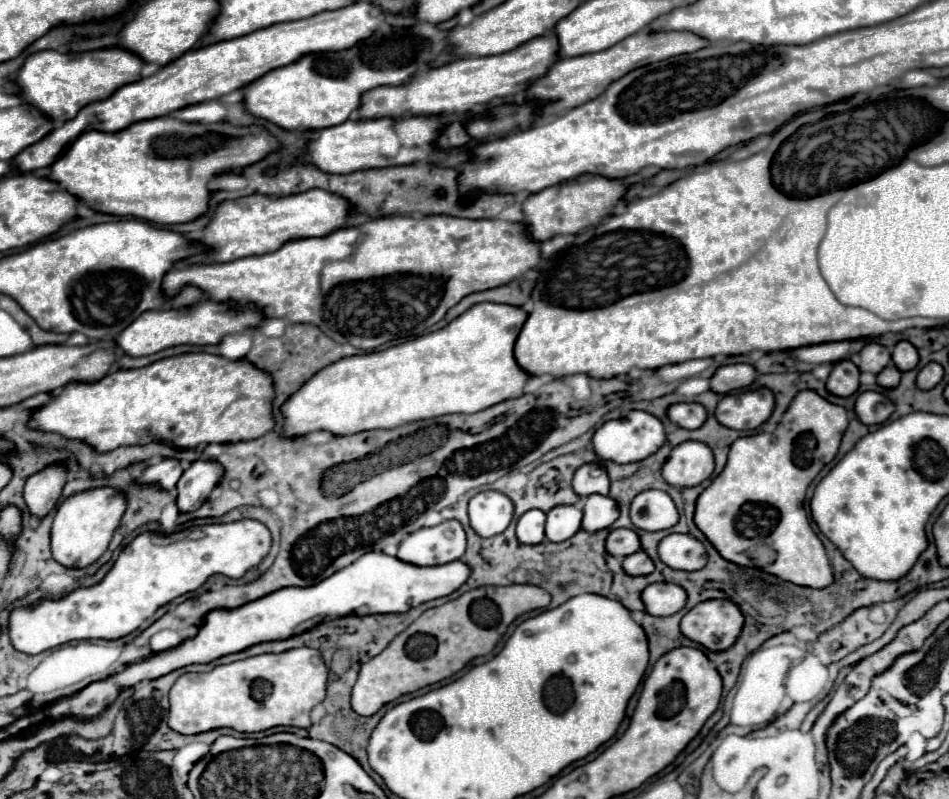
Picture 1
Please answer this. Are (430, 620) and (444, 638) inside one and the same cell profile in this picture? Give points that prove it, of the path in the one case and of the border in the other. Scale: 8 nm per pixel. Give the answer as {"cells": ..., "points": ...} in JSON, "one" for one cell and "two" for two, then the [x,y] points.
{"cells":"one","points":[[437,629]]}

